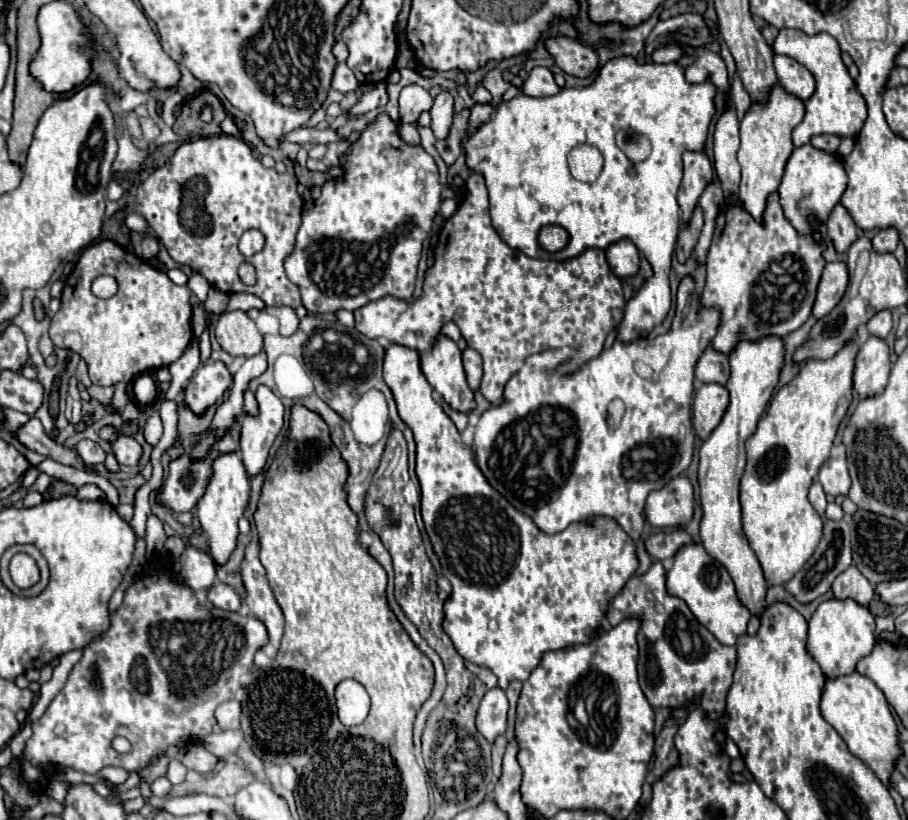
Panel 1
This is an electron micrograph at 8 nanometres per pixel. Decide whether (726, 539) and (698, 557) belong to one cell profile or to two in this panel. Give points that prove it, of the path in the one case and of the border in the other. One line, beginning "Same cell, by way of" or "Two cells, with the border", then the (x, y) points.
Two cells, with the border (698, 540), (702, 541), (704, 548), (710, 553), (710, 556), (713, 556), (720, 564), (726, 567), (730, 576), (734, 579), (738, 597)

